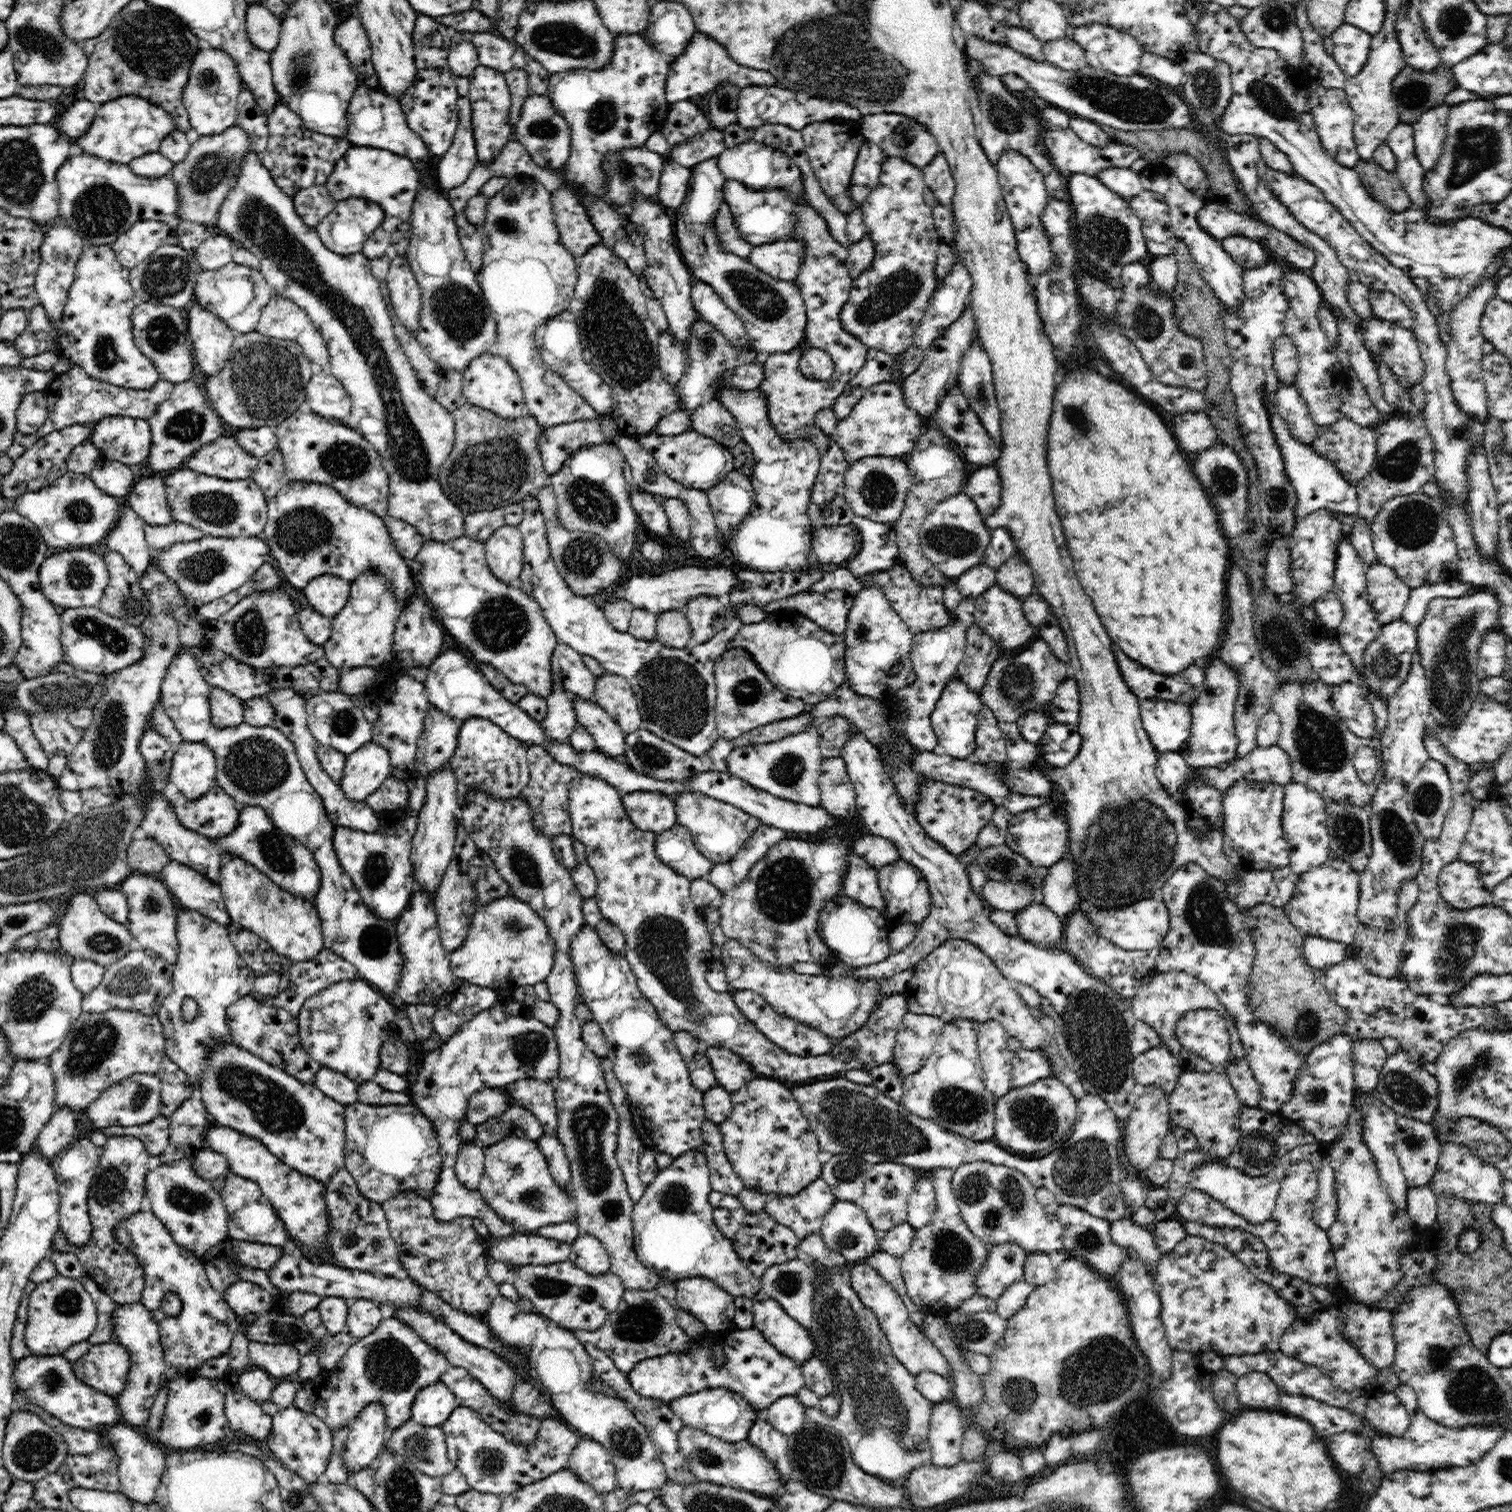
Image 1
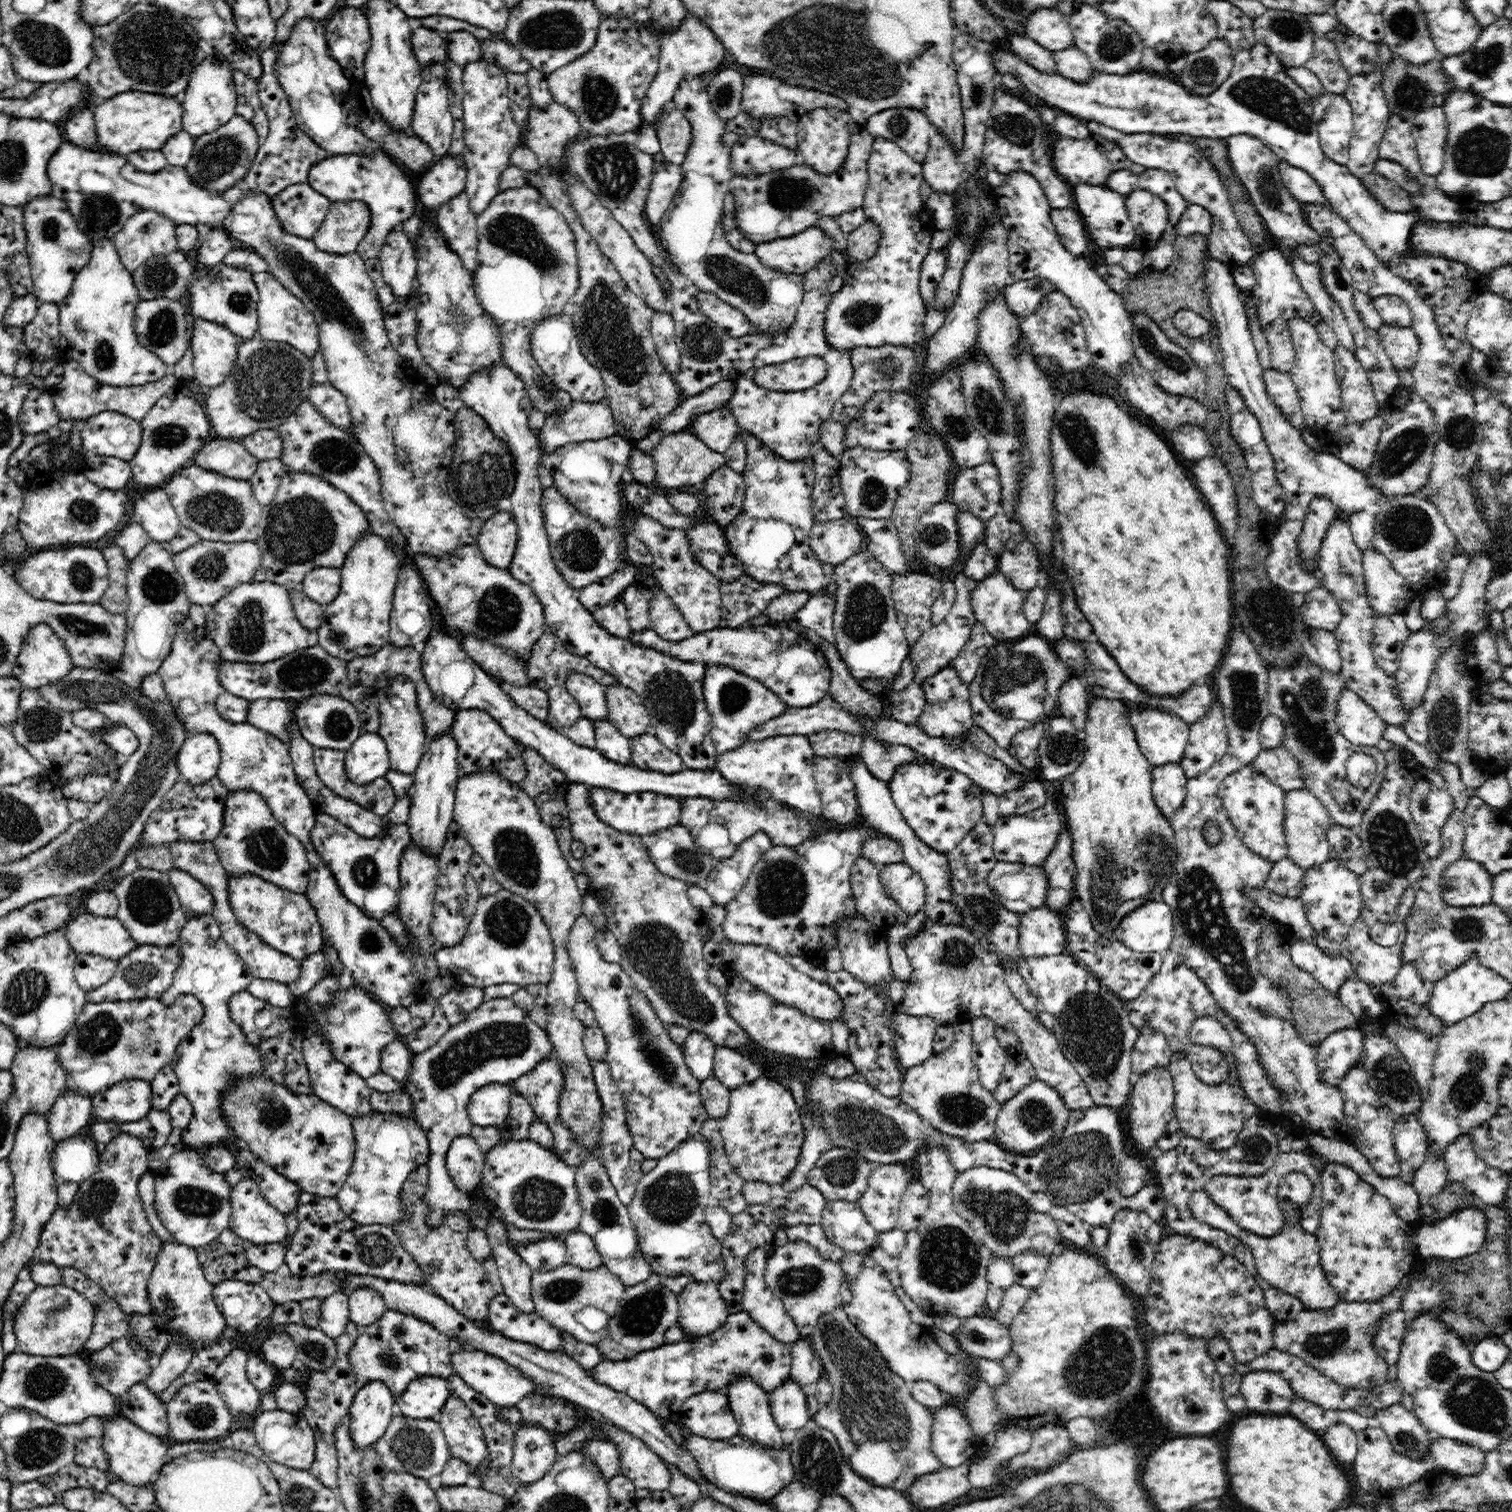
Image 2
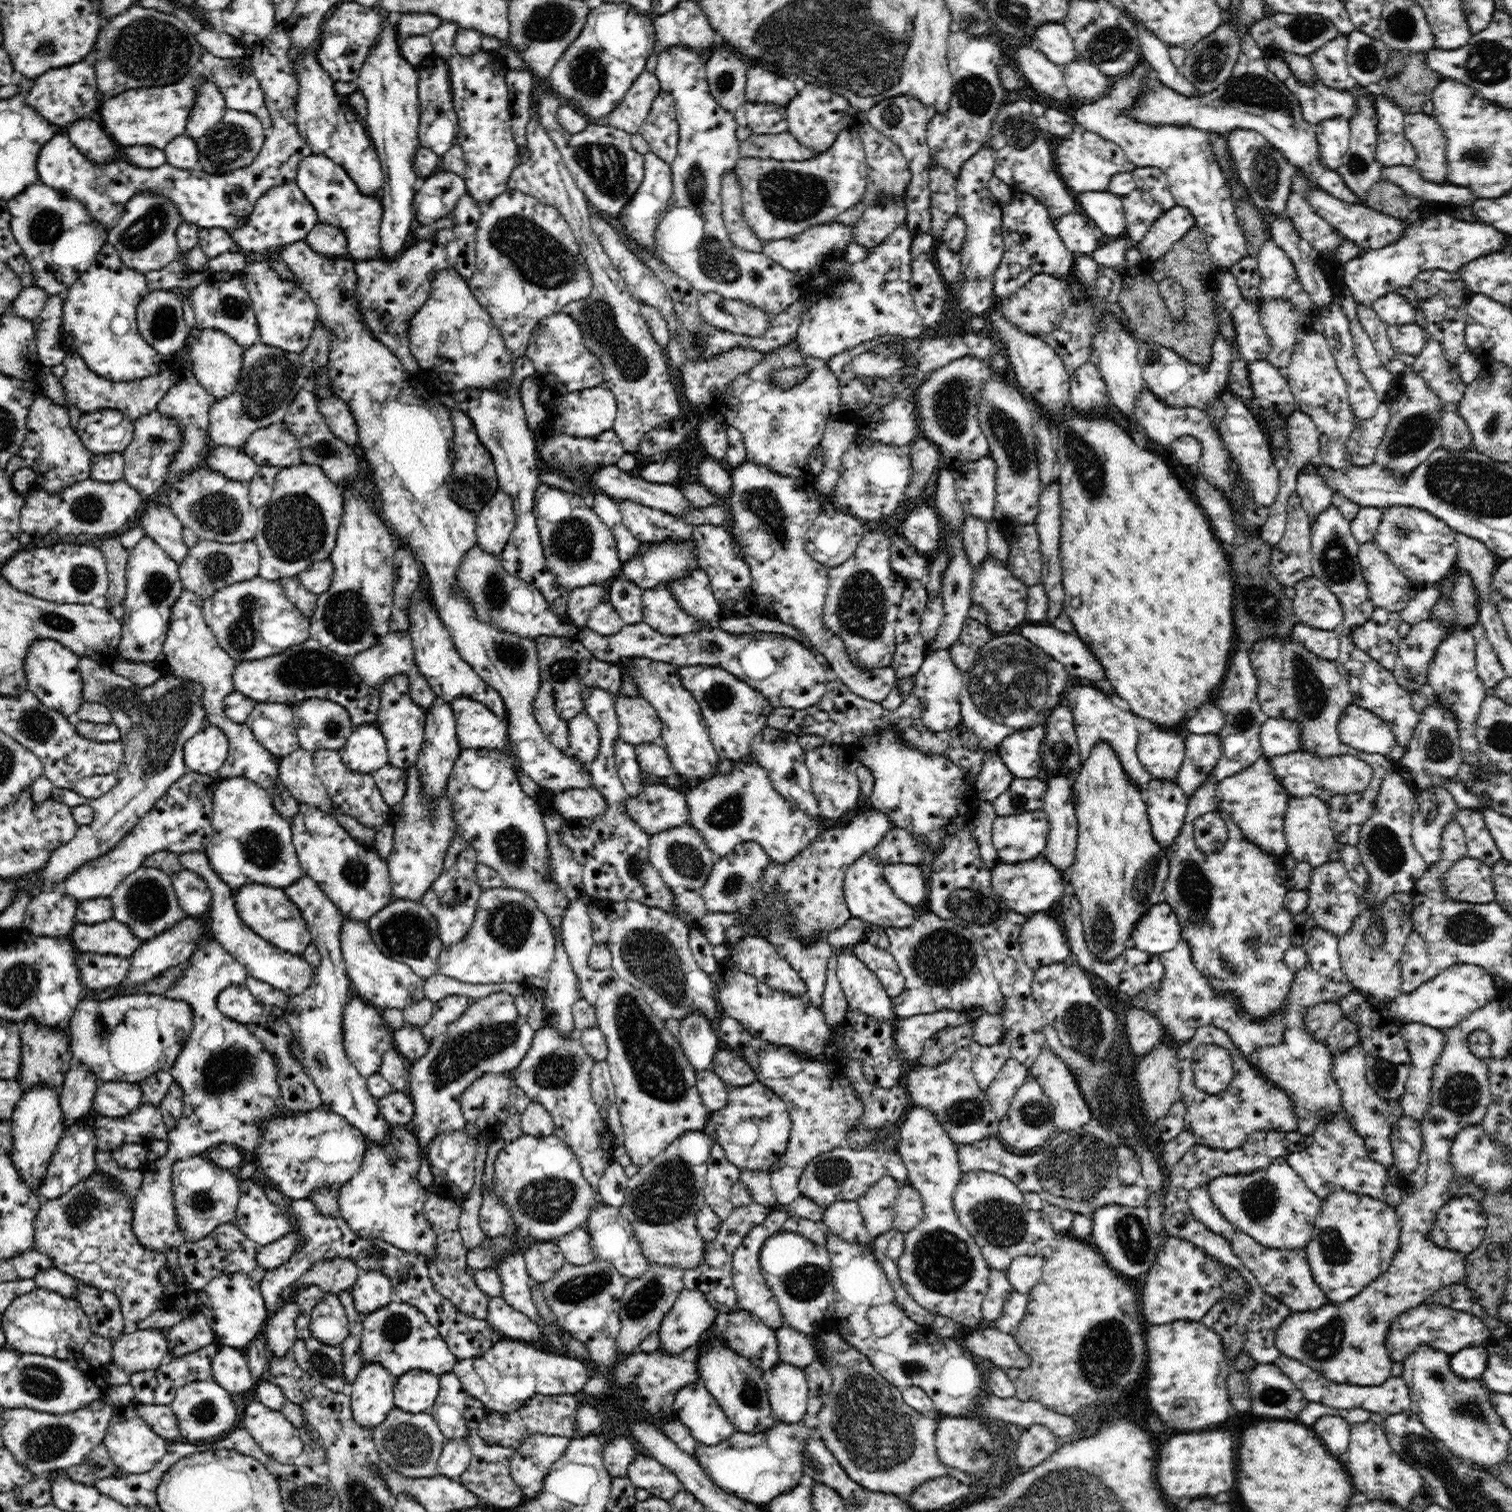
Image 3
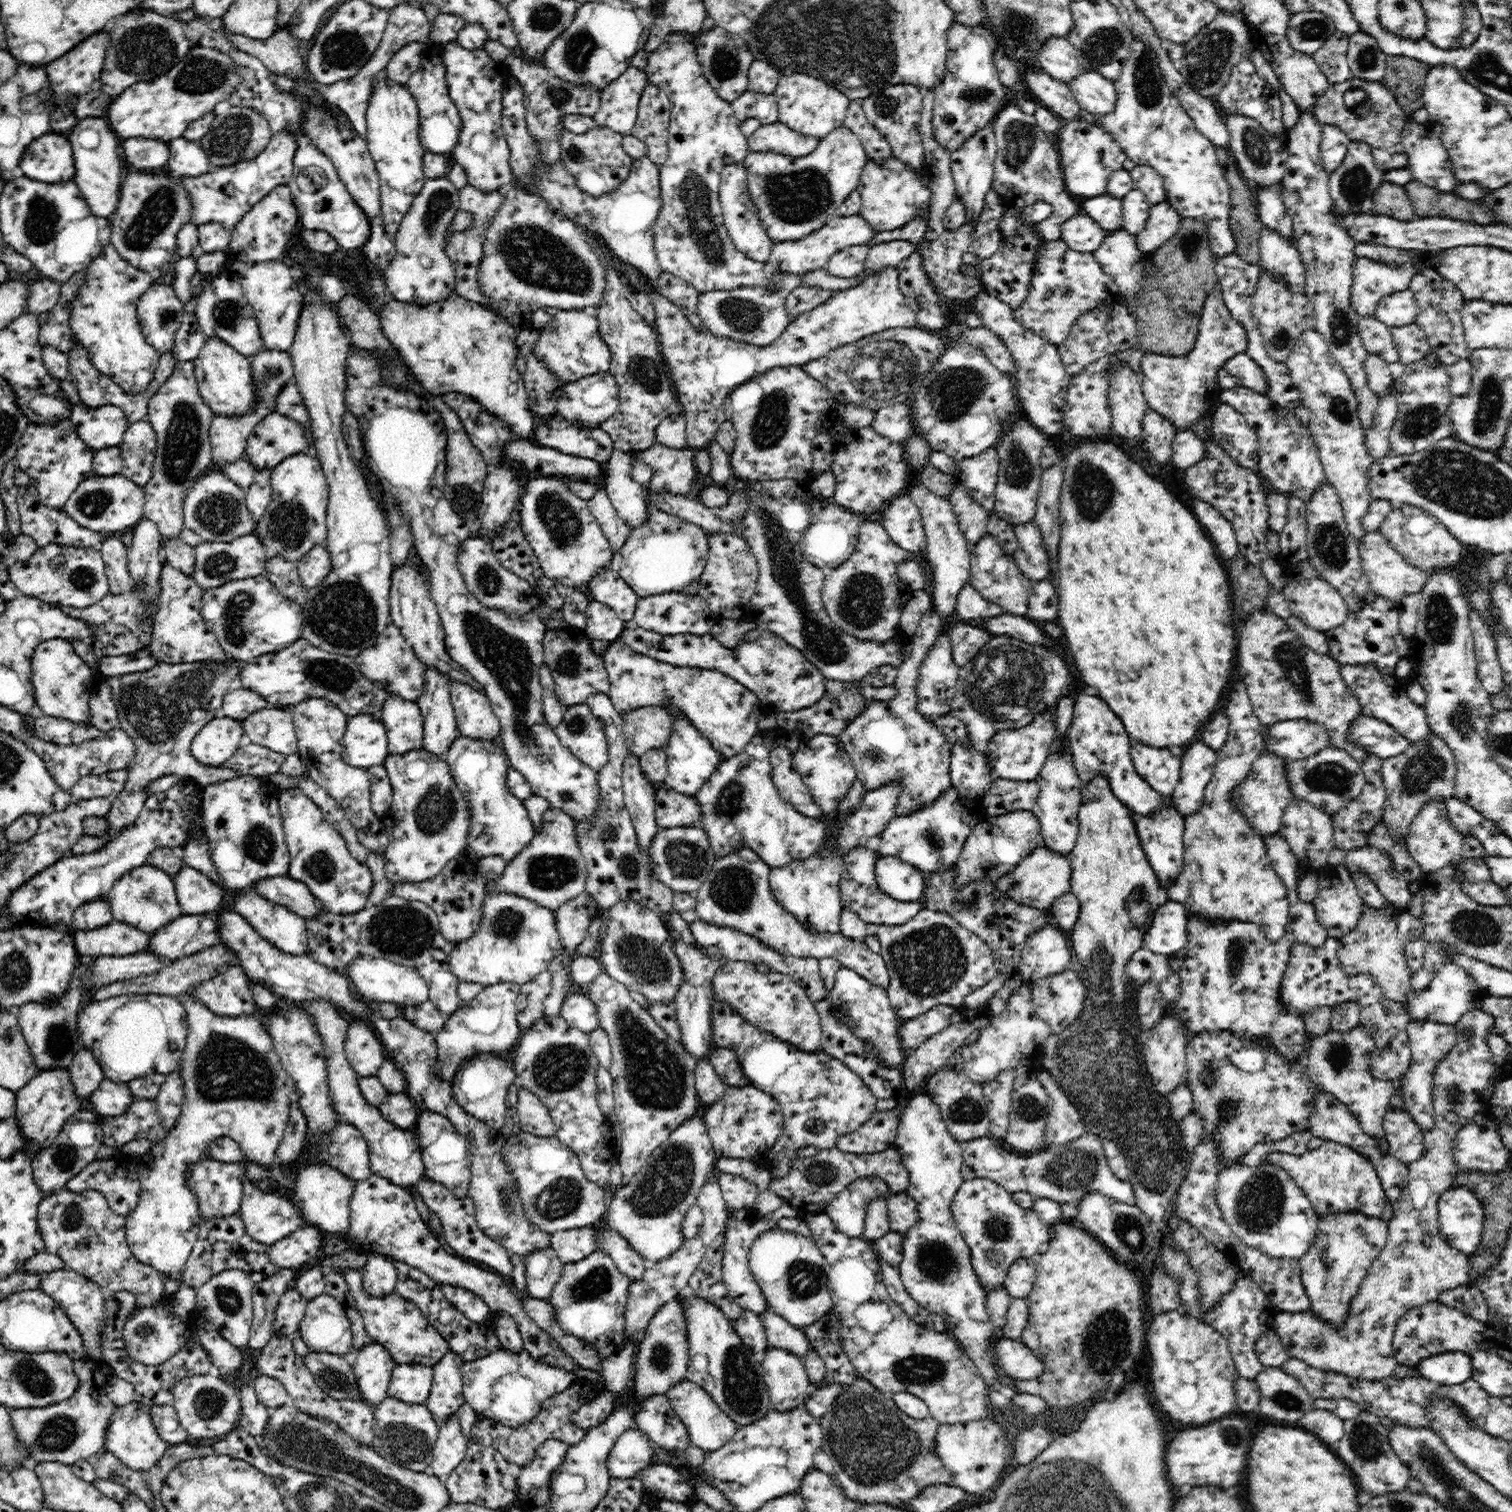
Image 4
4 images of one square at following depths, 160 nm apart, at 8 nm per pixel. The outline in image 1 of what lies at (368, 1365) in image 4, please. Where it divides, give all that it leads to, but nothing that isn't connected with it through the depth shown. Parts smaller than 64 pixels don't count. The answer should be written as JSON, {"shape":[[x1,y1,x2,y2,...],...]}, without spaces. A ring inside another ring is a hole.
{"shape":[[376,1402,368,1403,348,1427,348,1440,342,1450,342,1459,351,1475,368,1468,385,1445,388,1434,384,1407]]}

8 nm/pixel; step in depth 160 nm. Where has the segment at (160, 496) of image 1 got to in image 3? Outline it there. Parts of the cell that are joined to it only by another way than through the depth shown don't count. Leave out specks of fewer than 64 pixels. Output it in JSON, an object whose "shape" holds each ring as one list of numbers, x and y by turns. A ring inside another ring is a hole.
{"shape":[[155,499,147,505,144,516,139,516,137,524,176,564,182,564,189,548,182,539,184,526,181,520,174,516,168,505,161,504]]}

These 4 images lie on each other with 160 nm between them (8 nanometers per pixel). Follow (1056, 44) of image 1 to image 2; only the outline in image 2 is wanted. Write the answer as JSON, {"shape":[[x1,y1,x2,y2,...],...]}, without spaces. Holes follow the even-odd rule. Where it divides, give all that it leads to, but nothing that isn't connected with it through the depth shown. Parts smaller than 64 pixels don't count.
{"shape":[[1070,46,1066,50,1052,51,1057,73,1074,82,1090,82,1094,68,1085,52]]}

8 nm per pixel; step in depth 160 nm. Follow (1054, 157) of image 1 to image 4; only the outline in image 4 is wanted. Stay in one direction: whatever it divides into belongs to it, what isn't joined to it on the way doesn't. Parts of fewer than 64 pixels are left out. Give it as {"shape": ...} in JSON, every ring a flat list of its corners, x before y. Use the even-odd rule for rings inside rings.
{"shape":[[1086,119,1063,122,1058,136,1058,152,1066,189,1069,193,1084,198,1107,194,1111,174,1115,170,1124,169,1122,164,1127,158,1112,134]]}

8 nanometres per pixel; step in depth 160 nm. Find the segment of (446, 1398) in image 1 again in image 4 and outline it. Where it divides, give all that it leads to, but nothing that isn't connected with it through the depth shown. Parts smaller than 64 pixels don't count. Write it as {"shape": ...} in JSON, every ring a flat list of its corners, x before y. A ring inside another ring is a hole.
{"shape":[[397,1364,388,1385,388,1397,408,1404,422,1404,432,1386,432,1367,421,1364]]}

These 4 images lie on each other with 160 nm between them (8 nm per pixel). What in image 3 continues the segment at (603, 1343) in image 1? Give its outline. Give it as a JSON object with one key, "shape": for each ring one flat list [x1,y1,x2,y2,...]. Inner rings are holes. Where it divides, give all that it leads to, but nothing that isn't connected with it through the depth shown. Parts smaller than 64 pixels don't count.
{"shape":[[650,1263,645,1276,627,1282,625,1291,620,1299,619,1319,621,1330,616,1344,618,1351,623,1353,632,1352,652,1332,660,1329,662,1319,676,1302,680,1291,684,1289,684,1283,682,1283,684,1274,685,1270,681,1268]]}

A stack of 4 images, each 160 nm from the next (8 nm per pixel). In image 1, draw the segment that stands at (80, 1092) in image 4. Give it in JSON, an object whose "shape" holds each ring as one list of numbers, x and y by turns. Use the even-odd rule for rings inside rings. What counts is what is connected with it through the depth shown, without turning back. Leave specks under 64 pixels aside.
{"shape":[[70,1107,55,1109,50,1120,42,1127,38,1138,35,1140,36,1149,54,1161,54,1157,64,1147,74,1141,74,1134,78,1132,78,1122,82,1113,76,1113]]}

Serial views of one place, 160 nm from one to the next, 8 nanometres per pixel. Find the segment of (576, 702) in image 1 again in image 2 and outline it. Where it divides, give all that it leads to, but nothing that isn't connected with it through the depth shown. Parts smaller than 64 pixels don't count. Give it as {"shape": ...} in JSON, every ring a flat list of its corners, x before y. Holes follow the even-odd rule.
{"shape":[[594,721,596,749,606,758,622,766,631,764,631,743,609,721]]}

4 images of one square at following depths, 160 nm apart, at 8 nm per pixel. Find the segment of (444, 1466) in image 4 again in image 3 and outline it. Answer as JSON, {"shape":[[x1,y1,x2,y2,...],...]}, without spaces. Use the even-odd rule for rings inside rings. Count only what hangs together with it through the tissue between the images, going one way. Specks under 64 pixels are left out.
{"shape":[[462,1438,447,1439,437,1462,438,1475,458,1481,471,1463,468,1441]]}

